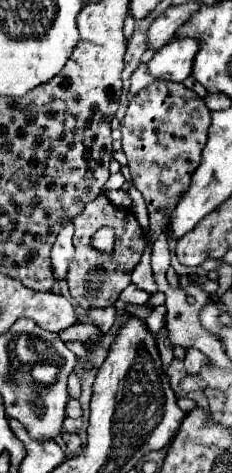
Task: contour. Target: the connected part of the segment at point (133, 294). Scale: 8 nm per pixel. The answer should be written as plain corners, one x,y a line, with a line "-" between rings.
129,285
129,287
121,293
119,301
115,303
115,315
119,317
121,313
125,313
125,309
127,309
129,305
145,305
147,299
149,299
149,293
137,289
135,285

